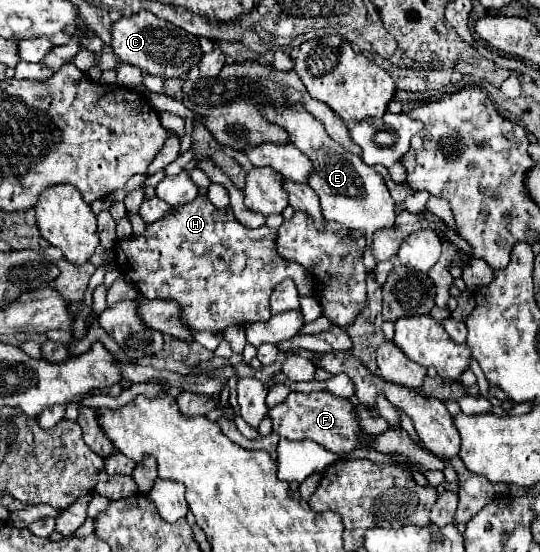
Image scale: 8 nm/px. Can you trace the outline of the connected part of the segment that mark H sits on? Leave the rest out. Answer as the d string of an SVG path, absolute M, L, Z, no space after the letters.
M199 195L195 201L191 203L185 203L185 205L177 205L177 207L171 207L171 211L167 213L167 217L161 217L159 221L151 223L145 227L145 231L137 237L127 237L127 239L121 239L115 243L115 255L117 255L117 265L121 269L123 275L127 275L137 287L139 291L147 297L147 299L175 299L181 303L181 311L183 311L183 321L187 325L191 325L193 331L213 331L213 333L221 333L223 329L227 329L229 325L245 325L245 323L255 323L255 321L267 321L269 319L269 295L271 291L285 279L293 279L297 289L299 289L299 295L311 295L313 291L313 279L311 279L311 285L309 285L309 275L307 271L301 267L301 265L295 265L295 263L287 263L279 253L277 253L277 229L269 229L267 225L259 227L259 229L247 229L247 227L241 227L239 221L235 221L233 213L231 213L231 207L225 207L225 209L217 209L209 197L205 195Z

